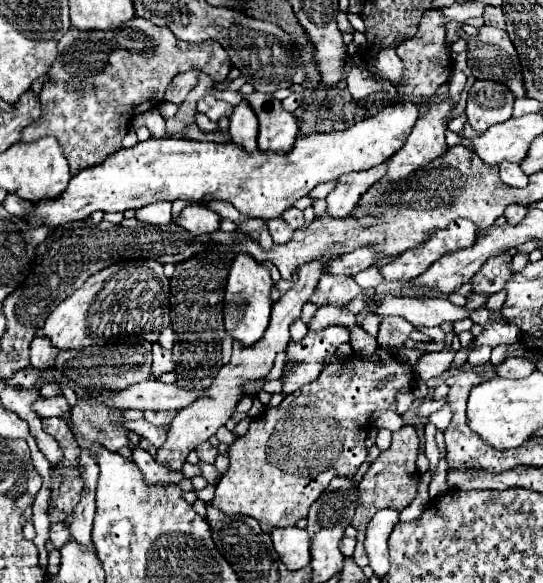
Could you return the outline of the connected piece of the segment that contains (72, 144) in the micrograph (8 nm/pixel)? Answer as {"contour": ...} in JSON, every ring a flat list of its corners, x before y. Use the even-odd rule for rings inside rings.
{"contour":[[132,18,124,26,108,32,78,32,76,28,70,28,58,42,58,58,54,60,48,72,48,80,44,82,44,88,40,92,42,116,22,130,20,142,54,136,64,150,64,156,68,158,72,176,76,176,80,170,98,166,110,154,118,152,122,138,128,132,130,120,142,112,158,108,172,78,180,72,196,68,210,74,216,82,224,82,230,72,230,60,224,48,214,40,206,40,200,44,182,42,168,28,160,28,144,18]]}

